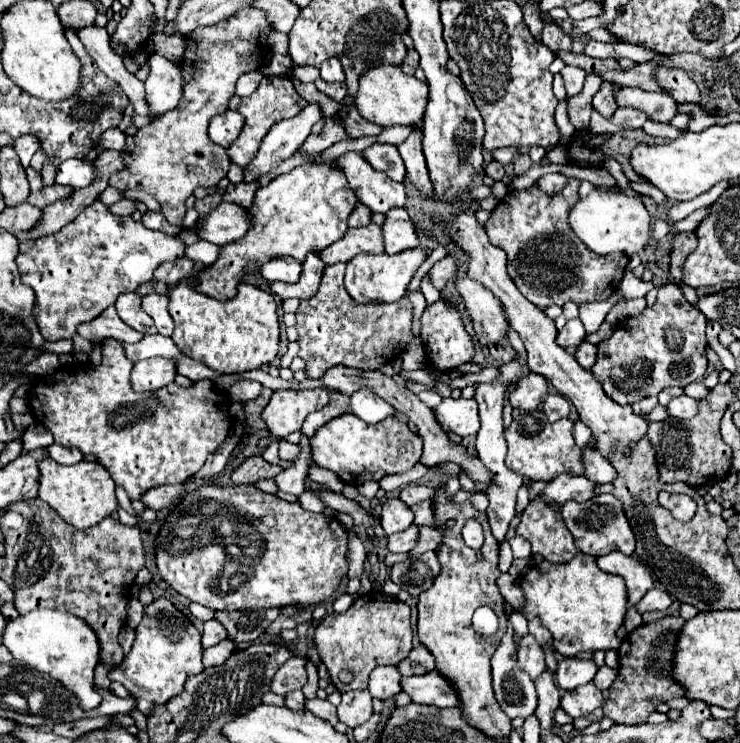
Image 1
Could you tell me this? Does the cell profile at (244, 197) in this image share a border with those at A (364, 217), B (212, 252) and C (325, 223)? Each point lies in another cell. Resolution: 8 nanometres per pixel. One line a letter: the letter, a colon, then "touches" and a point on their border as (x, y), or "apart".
A: apart
B: apart
C: touches (254, 197)

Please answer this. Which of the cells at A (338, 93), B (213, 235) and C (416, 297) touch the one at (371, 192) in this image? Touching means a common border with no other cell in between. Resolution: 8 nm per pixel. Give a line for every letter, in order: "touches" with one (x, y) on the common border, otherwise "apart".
A: apart
B: apart
C: apart

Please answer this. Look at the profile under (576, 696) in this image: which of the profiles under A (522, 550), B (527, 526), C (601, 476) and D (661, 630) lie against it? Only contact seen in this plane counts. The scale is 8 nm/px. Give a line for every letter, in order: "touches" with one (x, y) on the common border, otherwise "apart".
A: apart
B: apart
C: apart
D: touches (604, 701)

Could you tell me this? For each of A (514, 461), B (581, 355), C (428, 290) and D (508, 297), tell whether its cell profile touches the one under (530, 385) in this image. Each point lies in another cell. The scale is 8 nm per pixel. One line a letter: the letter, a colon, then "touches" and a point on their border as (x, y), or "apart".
A: touches (525, 410)
B: apart
C: apart
D: touches (543, 377)

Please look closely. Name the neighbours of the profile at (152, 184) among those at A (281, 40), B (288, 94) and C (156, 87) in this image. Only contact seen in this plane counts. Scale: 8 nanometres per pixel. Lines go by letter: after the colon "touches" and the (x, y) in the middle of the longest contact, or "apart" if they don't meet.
A: touches (267, 40)
B: touches (228, 155)
C: touches (181, 96)

